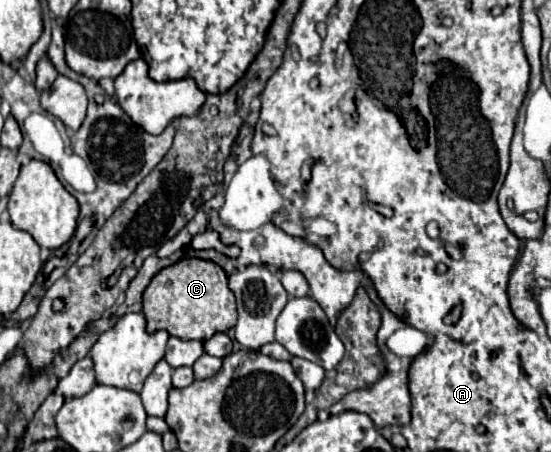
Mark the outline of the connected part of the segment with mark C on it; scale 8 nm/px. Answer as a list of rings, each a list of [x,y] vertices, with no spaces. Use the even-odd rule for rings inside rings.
[[[183,258],[157,276],[143,292],[143,314],[147,320],[147,332],[167,330],[181,340],[205,342],[217,332],[227,332],[237,322],[235,296],[227,286],[227,274],[211,260]]]

